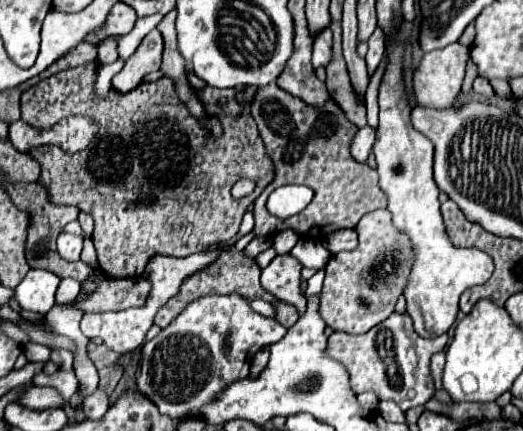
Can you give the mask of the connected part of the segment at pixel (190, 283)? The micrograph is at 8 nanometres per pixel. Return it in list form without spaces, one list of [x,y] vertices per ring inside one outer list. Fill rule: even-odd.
[[[222,253],[212,265],[208,265],[204,271],[188,277],[182,283],[180,293],[176,297],[172,297],[162,307],[162,317],[156,317],[154,323],[160,325],[160,327],[168,327],[180,315],[180,311],[184,311],[184,305],[188,305],[188,303],[192,303],[192,301],[196,301],[196,299],[200,299],[204,295],[228,295],[228,293],[240,293],[244,299],[264,299],[266,303],[274,305],[274,311],[276,311],[276,317],[274,319],[280,321],[280,325],[284,325],[284,327],[290,327],[298,319],[298,313],[296,313],[296,307],[294,305],[276,301],[276,297],[272,297],[270,293],[266,293],[260,287],[260,269],[254,263],[254,259],[244,257],[244,253]]]

